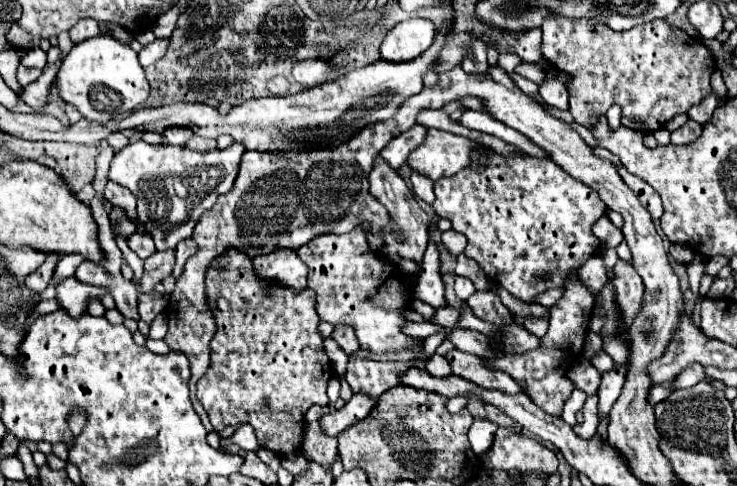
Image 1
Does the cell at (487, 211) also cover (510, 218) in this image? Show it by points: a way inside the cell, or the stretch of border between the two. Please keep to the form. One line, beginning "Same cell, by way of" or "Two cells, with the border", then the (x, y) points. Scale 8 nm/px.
Same cell, by way of (494, 215)

